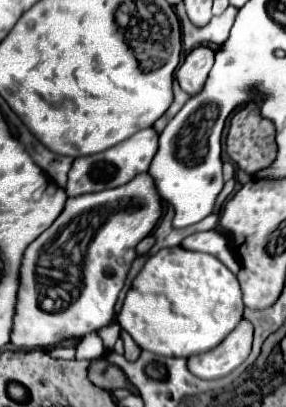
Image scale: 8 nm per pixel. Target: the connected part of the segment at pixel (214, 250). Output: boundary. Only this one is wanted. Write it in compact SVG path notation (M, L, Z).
M217 229L189 235L189 237L181 243L181 247L189 249L189 251L211 253L211 255L215 255L219 261L223 261L233 273L239 271L239 261L235 259L235 255L233 255L233 251L231 251L231 247L229 247L229 241L227 241Z

